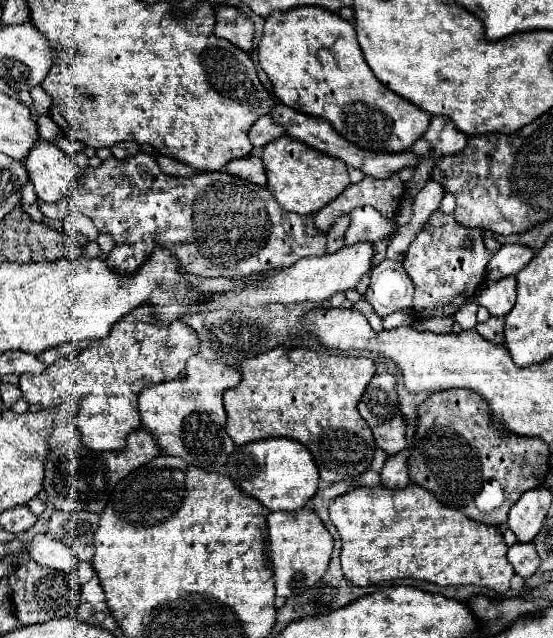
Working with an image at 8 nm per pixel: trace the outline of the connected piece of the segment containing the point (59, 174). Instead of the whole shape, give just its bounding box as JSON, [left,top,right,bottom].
[26,140,80,202]

